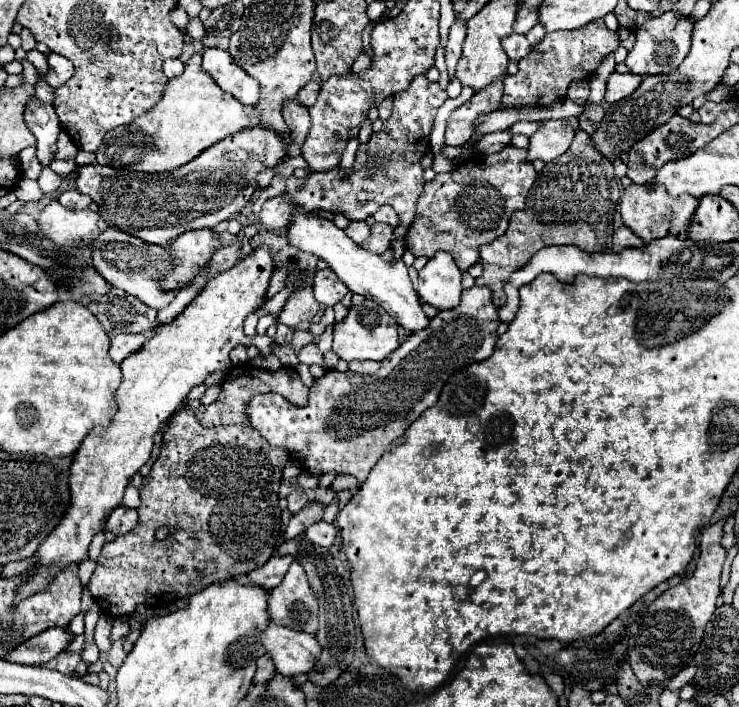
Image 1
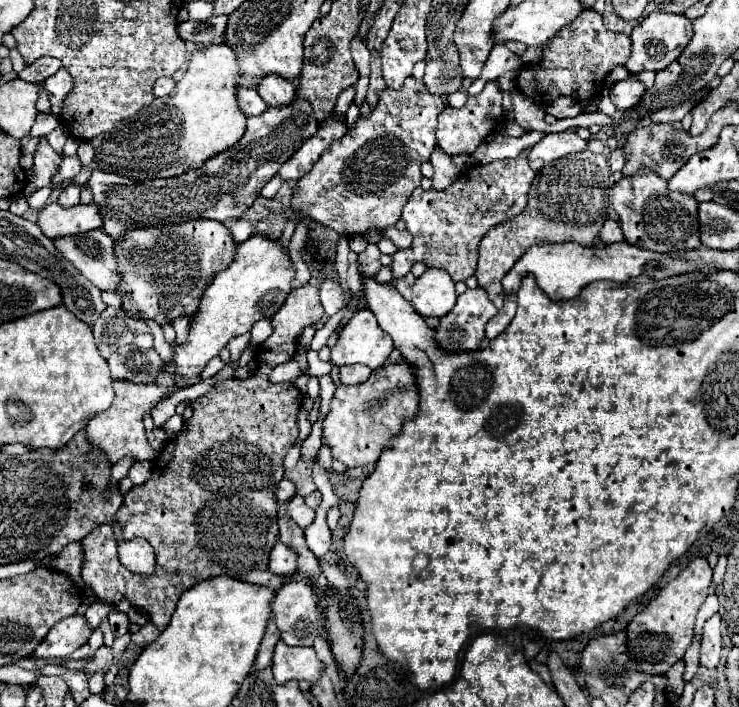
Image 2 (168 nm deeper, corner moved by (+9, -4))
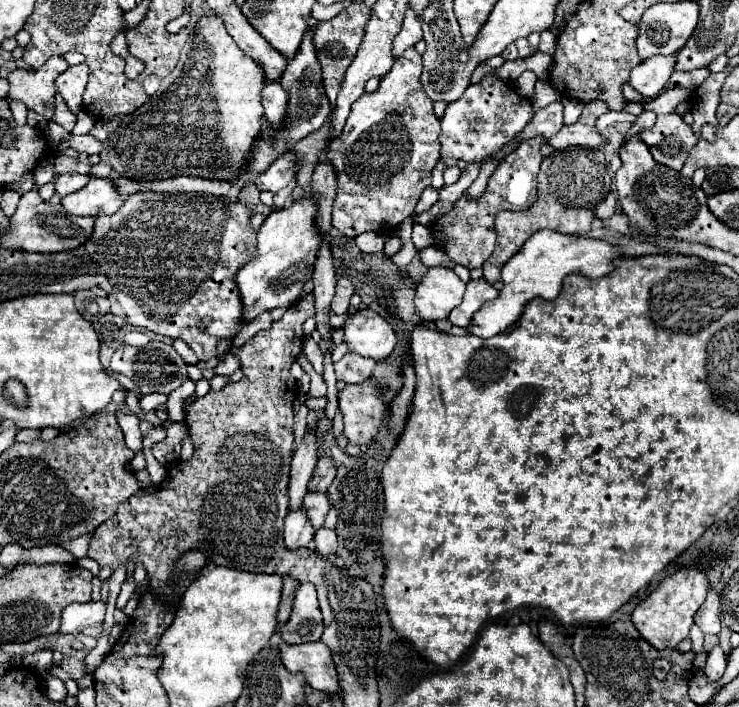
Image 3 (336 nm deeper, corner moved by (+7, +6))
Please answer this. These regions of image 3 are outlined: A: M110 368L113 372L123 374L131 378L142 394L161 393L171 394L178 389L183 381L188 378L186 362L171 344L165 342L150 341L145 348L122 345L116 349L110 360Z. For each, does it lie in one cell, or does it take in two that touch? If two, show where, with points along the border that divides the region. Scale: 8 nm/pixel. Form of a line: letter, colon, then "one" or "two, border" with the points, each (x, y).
A: one

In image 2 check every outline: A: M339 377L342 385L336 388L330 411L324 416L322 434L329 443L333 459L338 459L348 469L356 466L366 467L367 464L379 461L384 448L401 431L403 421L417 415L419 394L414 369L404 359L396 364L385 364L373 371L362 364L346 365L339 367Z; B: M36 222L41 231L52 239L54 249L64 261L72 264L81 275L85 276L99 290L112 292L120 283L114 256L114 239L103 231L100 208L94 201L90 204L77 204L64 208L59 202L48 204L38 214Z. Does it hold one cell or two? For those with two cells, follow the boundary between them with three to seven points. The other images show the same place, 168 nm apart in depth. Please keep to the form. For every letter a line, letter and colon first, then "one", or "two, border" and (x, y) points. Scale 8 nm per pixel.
A: two, border (372, 371), (362, 383), (342, 385)
B: two, border (101, 228), (93, 228), (78, 234), (61, 235), (51, 238)

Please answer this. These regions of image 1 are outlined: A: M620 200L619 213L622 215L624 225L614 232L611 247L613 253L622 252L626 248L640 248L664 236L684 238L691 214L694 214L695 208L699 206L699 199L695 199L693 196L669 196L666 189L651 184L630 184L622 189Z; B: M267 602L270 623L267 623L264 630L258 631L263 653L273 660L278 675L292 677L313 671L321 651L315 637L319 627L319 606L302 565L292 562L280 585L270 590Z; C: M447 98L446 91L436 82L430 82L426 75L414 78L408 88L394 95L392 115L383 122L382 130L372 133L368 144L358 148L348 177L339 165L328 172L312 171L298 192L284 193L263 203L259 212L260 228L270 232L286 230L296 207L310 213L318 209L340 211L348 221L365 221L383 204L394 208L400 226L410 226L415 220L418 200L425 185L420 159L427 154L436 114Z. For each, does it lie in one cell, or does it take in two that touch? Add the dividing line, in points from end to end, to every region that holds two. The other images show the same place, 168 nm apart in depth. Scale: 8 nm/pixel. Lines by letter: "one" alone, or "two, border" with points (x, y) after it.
A: two, border (623, 226), (635, 233), (644, 244)
B: two, border (270, 621), (292, 628), (314, 634)
C: one

